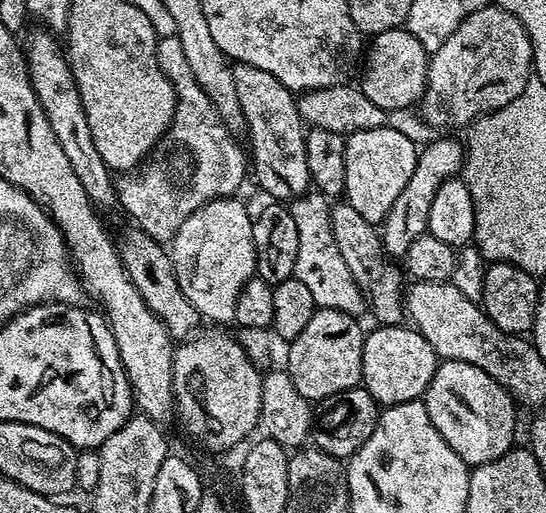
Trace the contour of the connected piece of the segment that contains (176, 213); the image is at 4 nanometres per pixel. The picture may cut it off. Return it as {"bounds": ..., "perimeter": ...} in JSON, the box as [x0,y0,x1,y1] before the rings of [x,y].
{"bounds":[116,36,247,242],"perimeter":[[[177,36],[158,39],[157,61],[159,70],[163,70],[177,95],[173,123],[163,140],[165,156],[150,159],[140,174],[122,175],[116,187],[119,205],[137,223],[134,225],[152,240],[169,242],[188,216],[209,200],[232,197],[237,192],[245,176],[247,180],[247,152],[233,141],[234,133],[222,123],[219,113],[195,80]]]}

